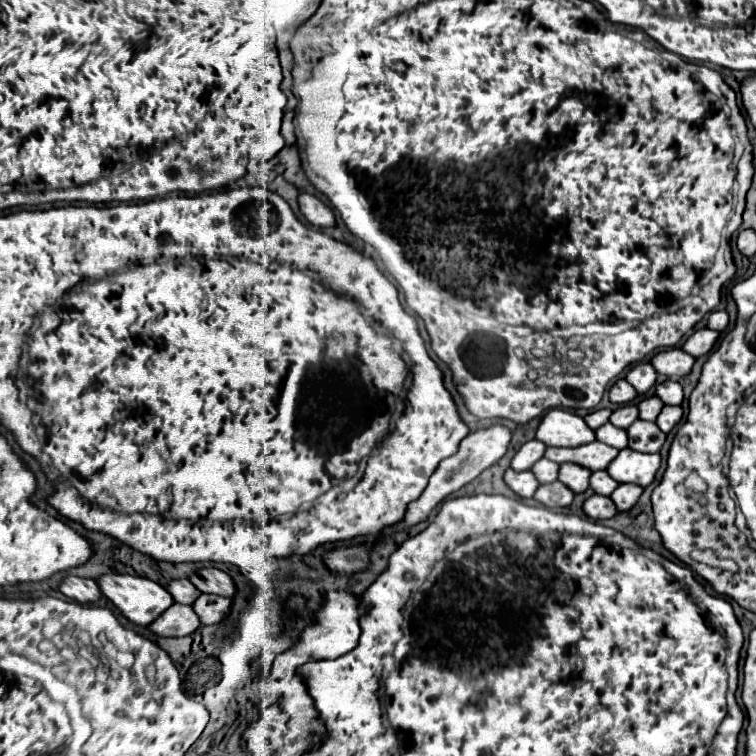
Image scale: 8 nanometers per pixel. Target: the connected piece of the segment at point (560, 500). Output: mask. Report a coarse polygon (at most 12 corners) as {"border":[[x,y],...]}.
{"border":[[559,480],[539,486],[533,498],[547,508],[567,508],[571,490]]}

